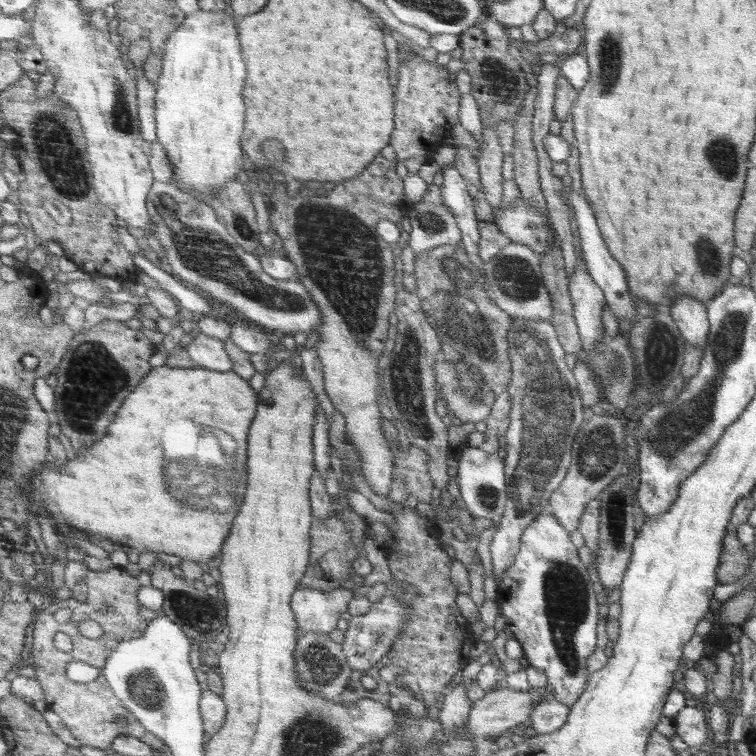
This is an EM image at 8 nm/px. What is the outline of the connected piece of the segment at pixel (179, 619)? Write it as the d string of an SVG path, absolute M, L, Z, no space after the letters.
M157 565L149 572L151 584L163 592L163 614L180 625L196 645L204 641L214 641L218 634L227 632L227 608L218 598L209 596L206 591L199 591L184 576L174 575L171 569L164 565Z

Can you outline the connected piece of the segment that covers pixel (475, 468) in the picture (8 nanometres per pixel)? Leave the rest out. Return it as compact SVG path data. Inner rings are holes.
M465 445L462 448L457 471L457 488L460 496L473 516L499 520L504 512L506 499L509 498L505 484L505 461L498 455L482 451L478 447Z

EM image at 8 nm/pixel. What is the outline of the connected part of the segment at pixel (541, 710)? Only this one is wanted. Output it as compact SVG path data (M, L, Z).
M550 698L542 699L532 708L528 724L536 731L536 735L546 735L559 730L568 719L570 707Z

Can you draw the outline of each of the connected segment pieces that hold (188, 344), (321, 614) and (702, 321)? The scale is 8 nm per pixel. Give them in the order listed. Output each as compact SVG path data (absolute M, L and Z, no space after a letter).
M196 333L187 338L183 347L198 367L218 372L232 371L232 361L224 349L224 342L218 338Z
M341 586L324 592L316 588L301 587L294 591L292 609L298 620L299 634L319 632L329 634L336 628L340 614L349 608L354 594L352 587Z
M682 296L674 300L673 306L666 311L671 314L685 344L703 350L709 331L706 303L691 296Z

